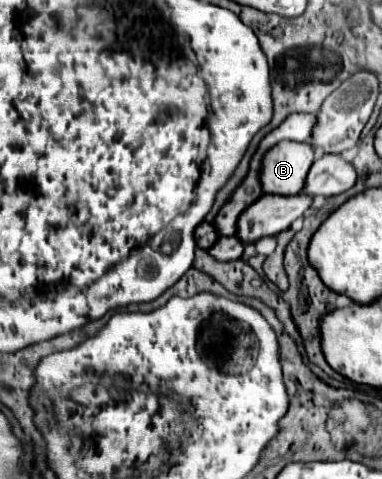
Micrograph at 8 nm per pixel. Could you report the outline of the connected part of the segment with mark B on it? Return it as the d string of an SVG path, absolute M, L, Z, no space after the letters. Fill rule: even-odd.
M279 142L273 146L261 168L261 184L265 194L299 194L315 160L311 144Z

